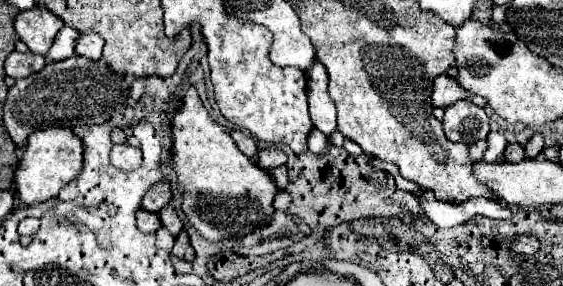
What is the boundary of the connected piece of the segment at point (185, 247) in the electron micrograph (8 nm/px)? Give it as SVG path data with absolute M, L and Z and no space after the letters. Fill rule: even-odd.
M184 230L176 236L176 244L172 248L172 254L178 256L178 258L184 258L184 260L192 260L194 258L194 248L190 246L188 234Z

